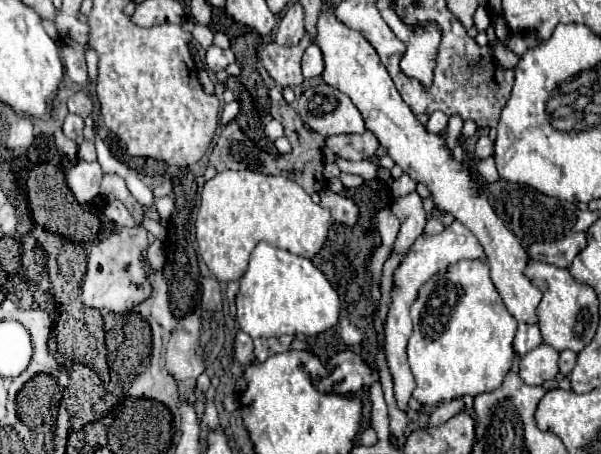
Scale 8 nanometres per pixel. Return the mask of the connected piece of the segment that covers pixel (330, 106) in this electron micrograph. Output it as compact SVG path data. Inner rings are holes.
M326 83L308 87L302 93L298 113L312 131L324 137L366 131L364 119L350 97Z

